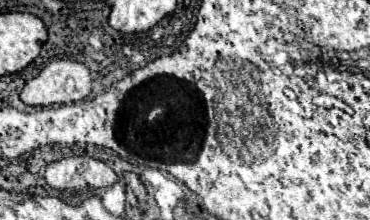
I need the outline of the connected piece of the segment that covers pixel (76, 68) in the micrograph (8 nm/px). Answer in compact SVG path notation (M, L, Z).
M52 60L36 78L26 82L20 100L28 106L52 106L84 100L92 90L90 70L76 60Z

